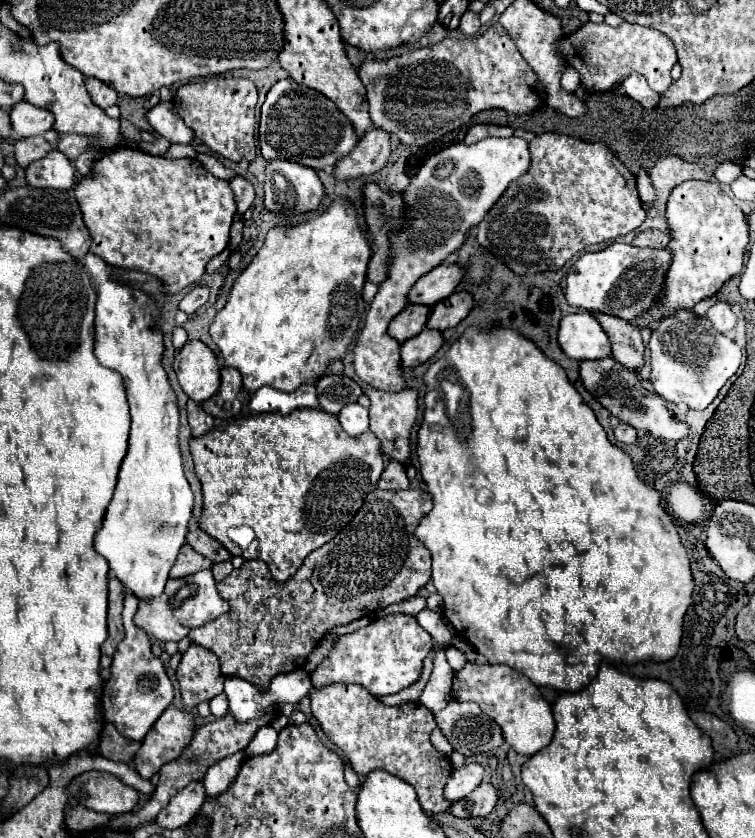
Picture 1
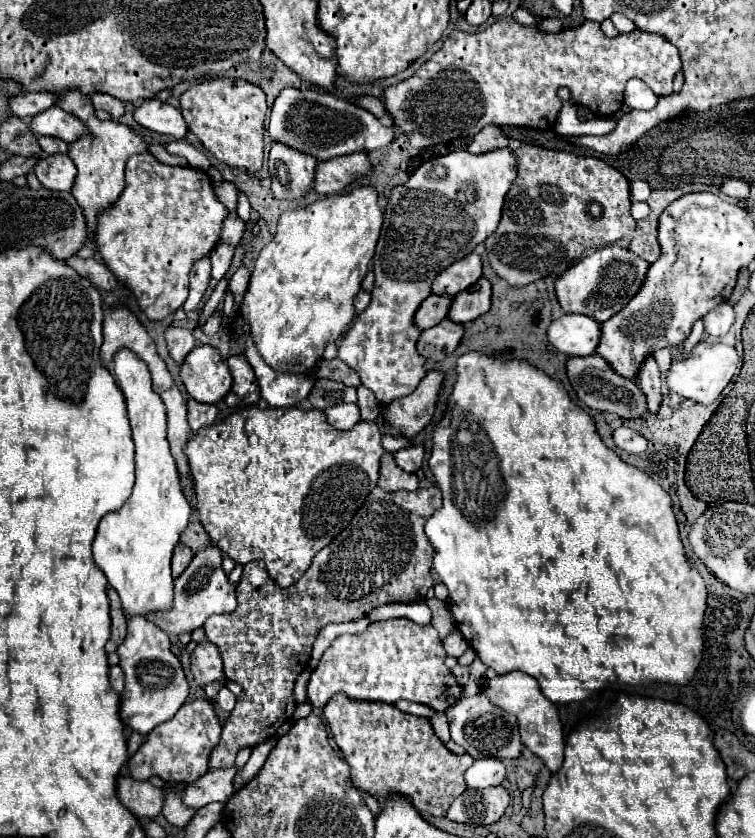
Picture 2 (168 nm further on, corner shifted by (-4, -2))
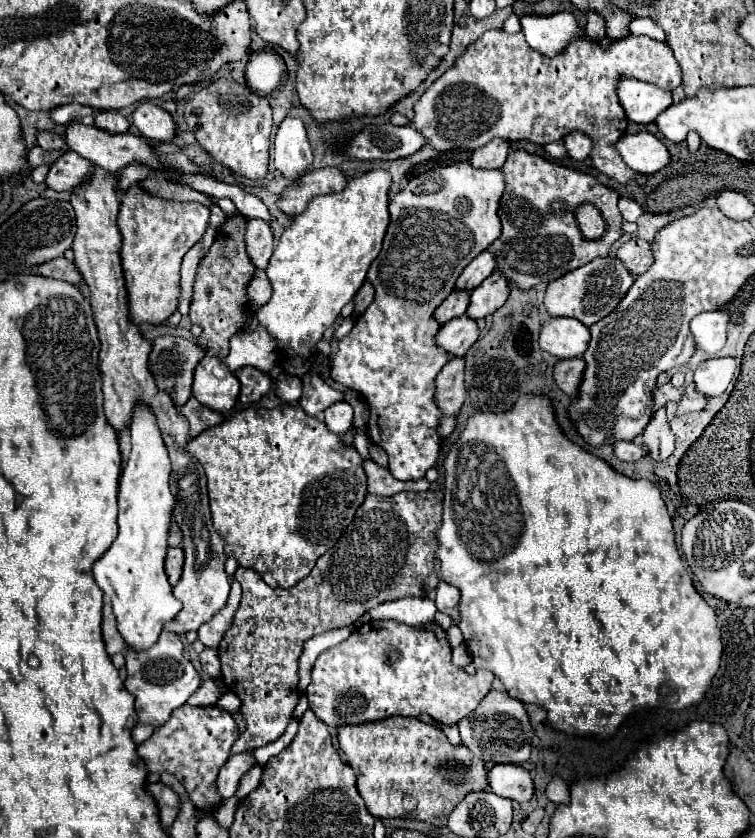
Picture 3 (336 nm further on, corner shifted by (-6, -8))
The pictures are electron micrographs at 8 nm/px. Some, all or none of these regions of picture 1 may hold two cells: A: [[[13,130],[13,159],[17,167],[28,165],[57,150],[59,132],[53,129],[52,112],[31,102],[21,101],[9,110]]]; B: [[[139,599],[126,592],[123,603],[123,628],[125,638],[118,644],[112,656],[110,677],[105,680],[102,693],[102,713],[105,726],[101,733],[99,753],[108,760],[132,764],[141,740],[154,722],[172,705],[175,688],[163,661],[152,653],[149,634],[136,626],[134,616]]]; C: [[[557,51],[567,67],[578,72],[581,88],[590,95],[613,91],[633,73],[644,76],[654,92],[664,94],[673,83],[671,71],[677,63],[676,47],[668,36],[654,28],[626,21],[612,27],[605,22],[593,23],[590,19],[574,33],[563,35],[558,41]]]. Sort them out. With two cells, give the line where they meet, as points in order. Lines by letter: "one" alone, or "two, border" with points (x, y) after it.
A: two, border (53, 129), (37, 135), (14, 139)
B: two, border (105, 723), (109, 721), (127, 737), (140, 741)
C: one

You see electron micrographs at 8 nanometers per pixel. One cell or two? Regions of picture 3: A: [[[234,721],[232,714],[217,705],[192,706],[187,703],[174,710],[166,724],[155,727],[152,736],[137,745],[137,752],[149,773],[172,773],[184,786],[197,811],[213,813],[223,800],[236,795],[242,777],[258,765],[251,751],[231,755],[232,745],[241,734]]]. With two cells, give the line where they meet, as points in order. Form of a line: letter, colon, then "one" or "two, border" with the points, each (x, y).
A: two, border (230, 754), (218, 771), (214, 781), (218, 794), (223, 799)

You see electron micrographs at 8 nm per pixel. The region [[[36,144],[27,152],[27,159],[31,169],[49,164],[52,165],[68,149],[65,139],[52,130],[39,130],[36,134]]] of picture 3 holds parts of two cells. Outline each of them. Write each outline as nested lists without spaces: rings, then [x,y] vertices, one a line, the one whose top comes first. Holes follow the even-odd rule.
[[[39,130],[36,134],[36,142],[38,146],[47,151],[58,151],[58,149],[66,148],[65,139],[52,130]]]
[[[36,143],[32,145],[31,150],[27,152],[27,159],[31,169],[35,169],[43,164],[52,165],[55,160],[58,160],[66,151],[68,151],[67,148],[58,149],[58,151],[43,150],[42,147],[38,146],[38,143]]]

